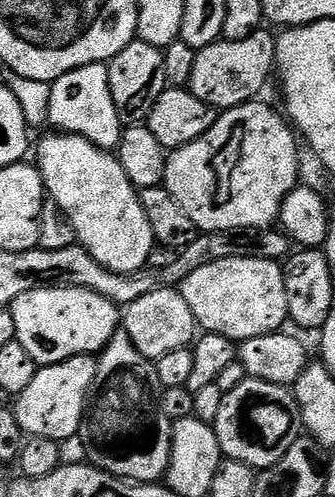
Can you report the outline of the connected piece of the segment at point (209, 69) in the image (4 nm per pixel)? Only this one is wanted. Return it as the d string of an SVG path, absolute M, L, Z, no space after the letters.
M259 29L247 36L247 40L222 40L197 51L187 89L217 112L254 101L260 95L257 93L268 84L269 77L274 77L277 64L277 40L267 30Z

